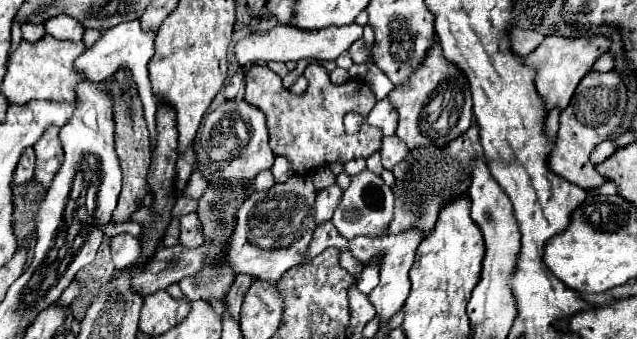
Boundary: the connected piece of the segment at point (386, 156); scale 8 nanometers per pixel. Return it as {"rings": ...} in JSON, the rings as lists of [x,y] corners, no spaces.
{"rings":[[[391,136],[391,138],[383,138],[383,146],[381,146],[381,160],[383,160],[383,166],[387,170],[391,170],[397,162],[401,162],[401,158],[407,156],[409,148],[397,138],[397,136]]]}

